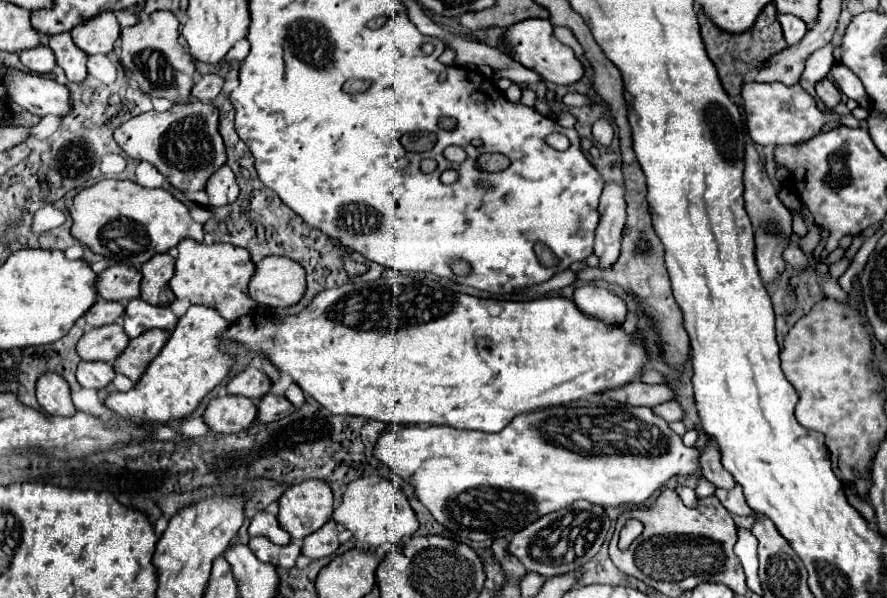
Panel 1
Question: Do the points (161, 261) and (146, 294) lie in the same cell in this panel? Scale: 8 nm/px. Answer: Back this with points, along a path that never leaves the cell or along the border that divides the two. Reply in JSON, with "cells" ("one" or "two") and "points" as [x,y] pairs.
{"cells":"one","points":[[152,277]]}

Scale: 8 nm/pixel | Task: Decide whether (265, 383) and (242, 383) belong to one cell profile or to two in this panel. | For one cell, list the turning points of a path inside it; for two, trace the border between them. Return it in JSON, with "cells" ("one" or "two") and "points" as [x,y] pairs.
{"cells":"one","points":[[264,387],[248,391]]}

